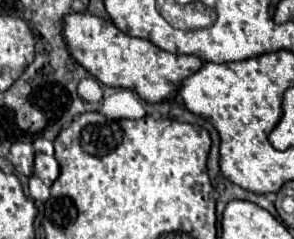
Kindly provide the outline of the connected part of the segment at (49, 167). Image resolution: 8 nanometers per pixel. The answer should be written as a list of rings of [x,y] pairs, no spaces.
[[[36,154],[36,164],[34,164],[34,176],[38,176],[46,186],[52,186],[54,180],[58,178],[58,162],[54,156]]]

